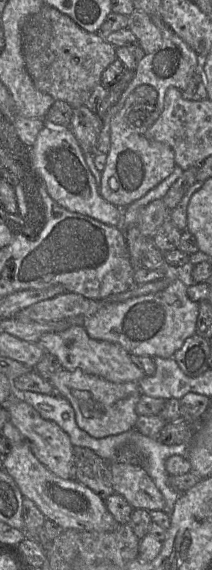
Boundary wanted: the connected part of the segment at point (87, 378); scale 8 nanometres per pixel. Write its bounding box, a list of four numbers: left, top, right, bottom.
[49,369,142,438]

